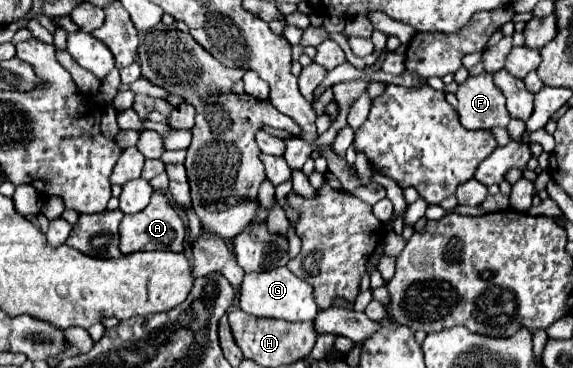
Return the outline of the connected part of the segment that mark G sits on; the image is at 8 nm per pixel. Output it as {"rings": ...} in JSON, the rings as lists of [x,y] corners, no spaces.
{"rings":[[[287,266],[245,274],[239,292],[241,292],[241,296],[239,296],[241,310],[245,310],[251,316],[281,318],[287,322],[303,322],[303,320],[315,320],[315,316],[319,312],[311,284],[307,284],[305,280],[291,274],[287,270]]]}

